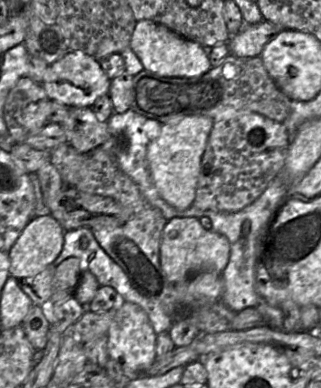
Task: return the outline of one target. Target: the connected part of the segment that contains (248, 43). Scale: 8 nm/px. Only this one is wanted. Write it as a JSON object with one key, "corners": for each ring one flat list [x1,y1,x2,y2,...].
{"corners":[[265,20,260,23,245,25,240,32,231,35,228,40,229,55,238,58,260,56,264,46,283,30,290,29]]}

